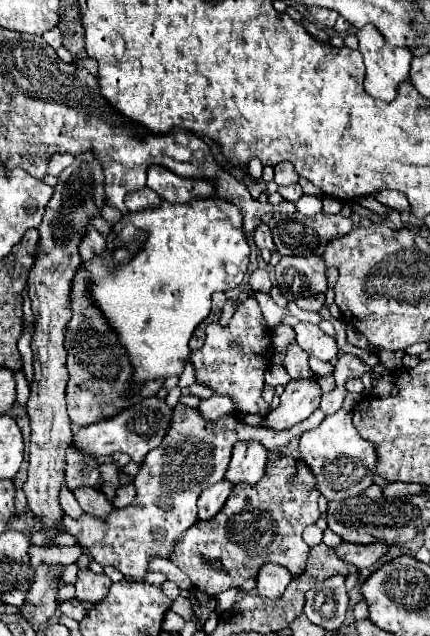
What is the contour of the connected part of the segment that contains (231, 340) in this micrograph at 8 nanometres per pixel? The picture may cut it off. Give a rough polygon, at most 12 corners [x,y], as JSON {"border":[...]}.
{"border":[[258,300],[206,326],[198,384],[234,412],[266,416],[272,332]]}

